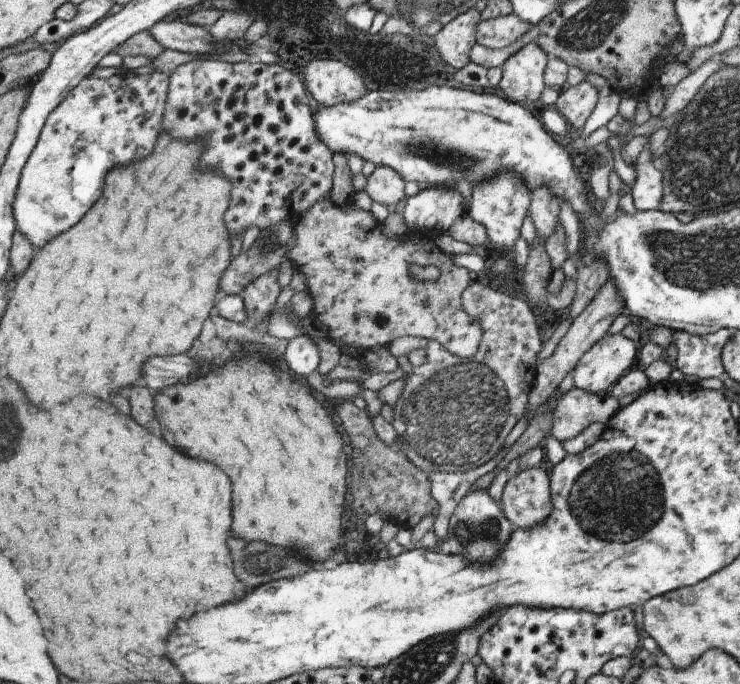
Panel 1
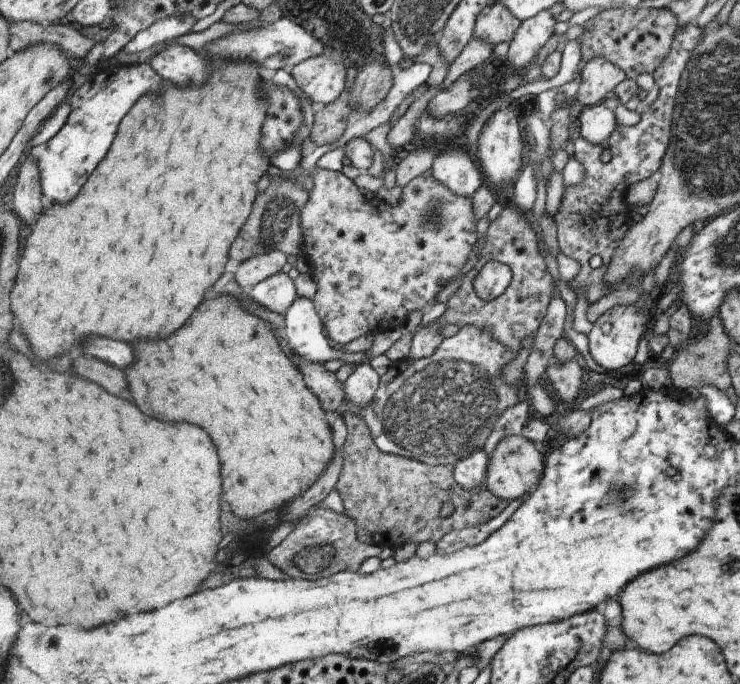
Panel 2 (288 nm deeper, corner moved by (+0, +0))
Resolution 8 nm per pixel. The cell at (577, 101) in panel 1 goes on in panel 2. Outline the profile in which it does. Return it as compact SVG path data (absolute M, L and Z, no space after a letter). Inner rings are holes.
M595 56L593 60L585 62L585 66L581 70L579 90L573 100L575 110L603 104L605 98L615 94L617 84L621 84L625 80L627 80L627 76L619 66L611 64L603 56Z

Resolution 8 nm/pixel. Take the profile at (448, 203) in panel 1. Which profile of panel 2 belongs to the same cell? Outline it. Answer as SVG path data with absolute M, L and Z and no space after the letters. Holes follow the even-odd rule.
M449 146L449 148L441 148L439 156L435 158L433 172L439 182L447 184L447 188L457 192L459 196L471 198L473 192L483 184L483 172L477 170L475 162L477 160L469 158L465 148L461 150Z

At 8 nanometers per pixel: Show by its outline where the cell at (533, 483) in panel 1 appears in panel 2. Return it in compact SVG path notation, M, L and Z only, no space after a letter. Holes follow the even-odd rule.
M507 436L499 440L491 452L483 484L497 498L511 502L527 496L527 492L531 492L535 484L541 480L541 474L543 474L543 450L525 436Z

